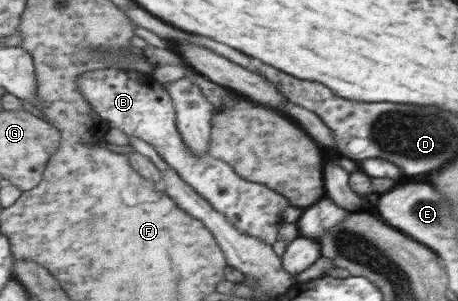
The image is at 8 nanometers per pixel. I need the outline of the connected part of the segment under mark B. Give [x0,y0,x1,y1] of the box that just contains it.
[76,68,288,246]

